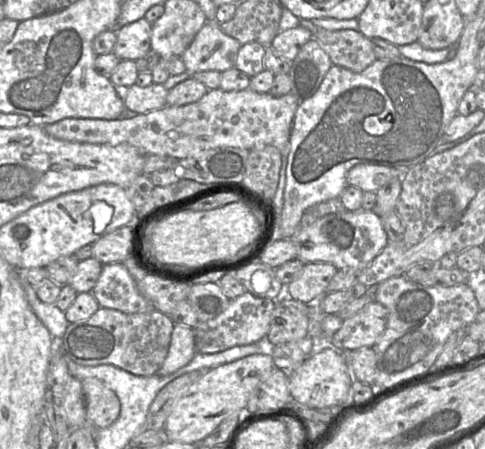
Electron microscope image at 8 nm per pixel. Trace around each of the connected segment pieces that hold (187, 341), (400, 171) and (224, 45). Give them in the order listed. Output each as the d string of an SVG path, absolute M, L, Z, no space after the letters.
M175 323L167 356L155 374L161 376L172 374L188 364L195 354L193 329L185 324Z
M357 164L347 173L347 185L363 192L375 192L393 178L402 178L409 168L392 168L371 164Z
M216 20L207 21L186 48L181 58L186 71L196 73L215 70L224 72L235 65L242 44L225 34Z

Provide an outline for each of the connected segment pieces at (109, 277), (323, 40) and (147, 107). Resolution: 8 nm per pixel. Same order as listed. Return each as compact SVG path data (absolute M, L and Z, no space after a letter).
M124 263L105 264L91 293L100 307L124 313L145 313L153 308L141 294Z
M317 26L312 36L329 55L334 65L354 73L362 72L376 60L371 39L359 30L330 31Z
M153 82L147 87L134 84L122 90L125 108L137 114L145 114L166 106L168 90L162 84Z

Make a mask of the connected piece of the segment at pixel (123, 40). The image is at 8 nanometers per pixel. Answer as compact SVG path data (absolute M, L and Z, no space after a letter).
M145 17L116 27L117 41L113 53L120 60L137 60L151 50L152 24Z

